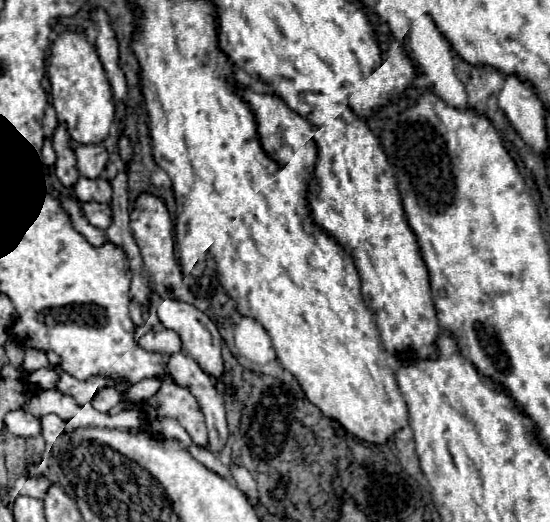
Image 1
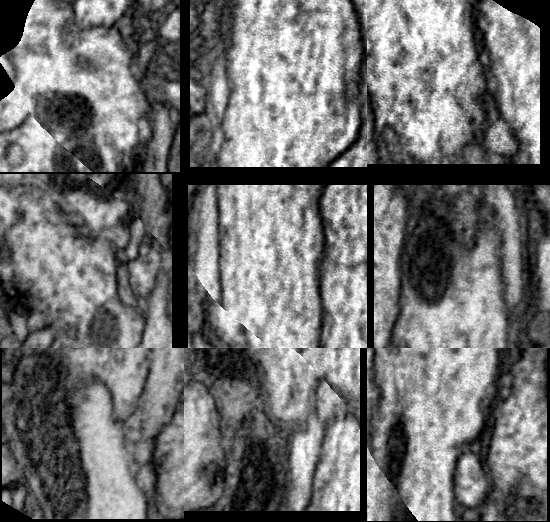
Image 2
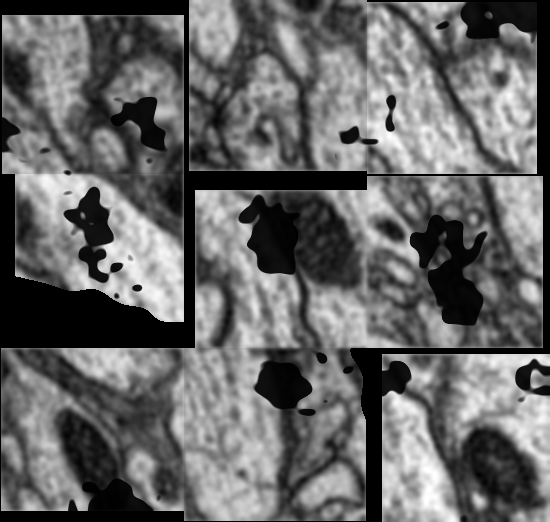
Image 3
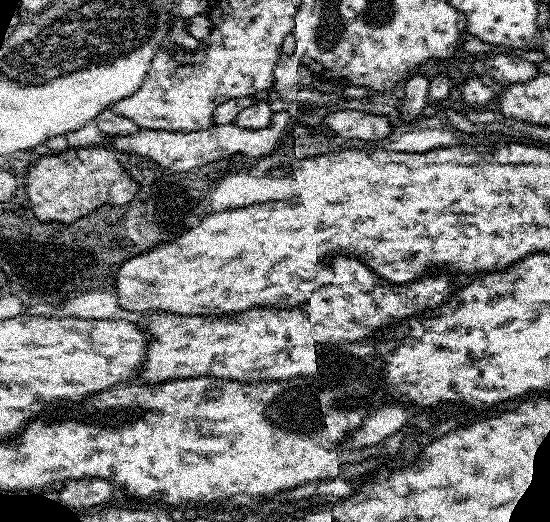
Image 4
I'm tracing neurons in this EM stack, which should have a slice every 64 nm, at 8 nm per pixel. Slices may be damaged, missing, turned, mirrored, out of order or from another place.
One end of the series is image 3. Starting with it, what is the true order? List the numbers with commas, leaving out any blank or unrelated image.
3, 1, 4, 2

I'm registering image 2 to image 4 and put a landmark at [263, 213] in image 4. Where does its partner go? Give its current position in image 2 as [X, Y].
[229, 269]

